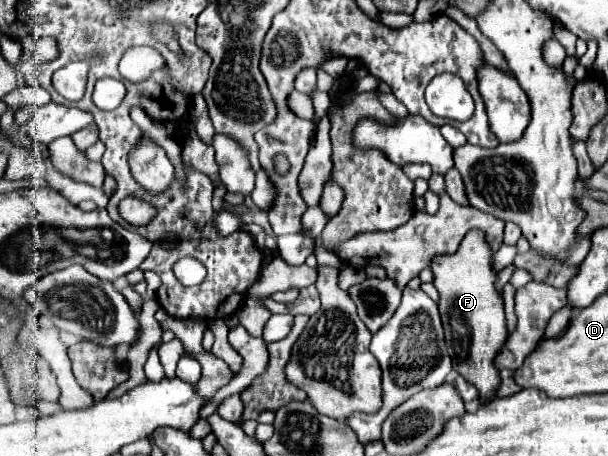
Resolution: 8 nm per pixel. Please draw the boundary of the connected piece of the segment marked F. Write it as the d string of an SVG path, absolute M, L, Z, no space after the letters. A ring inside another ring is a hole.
M469 230L457 252L433 258L431 272L433 284L439 290L439 312L453 370L475 384L481 398L489 398L499 386L499 372L493 366L493 358L499 352L501 342L505 342L507 320L503 296L495 288L497 272L493 270L493 250L485 232Z

